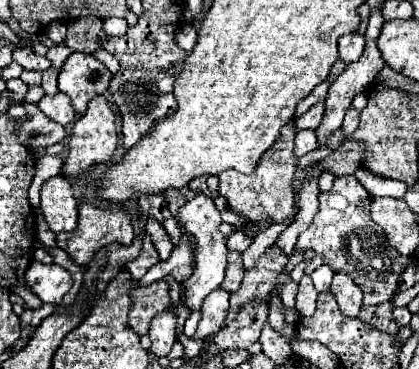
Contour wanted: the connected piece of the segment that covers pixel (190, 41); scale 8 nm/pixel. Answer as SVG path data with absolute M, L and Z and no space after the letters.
M184 26L184 28L176 34L176 42L178 42L186 52L192 50L192 46L196 44L196 38L198 38L198 32L196 32L196 28L192 28L192 26Z

